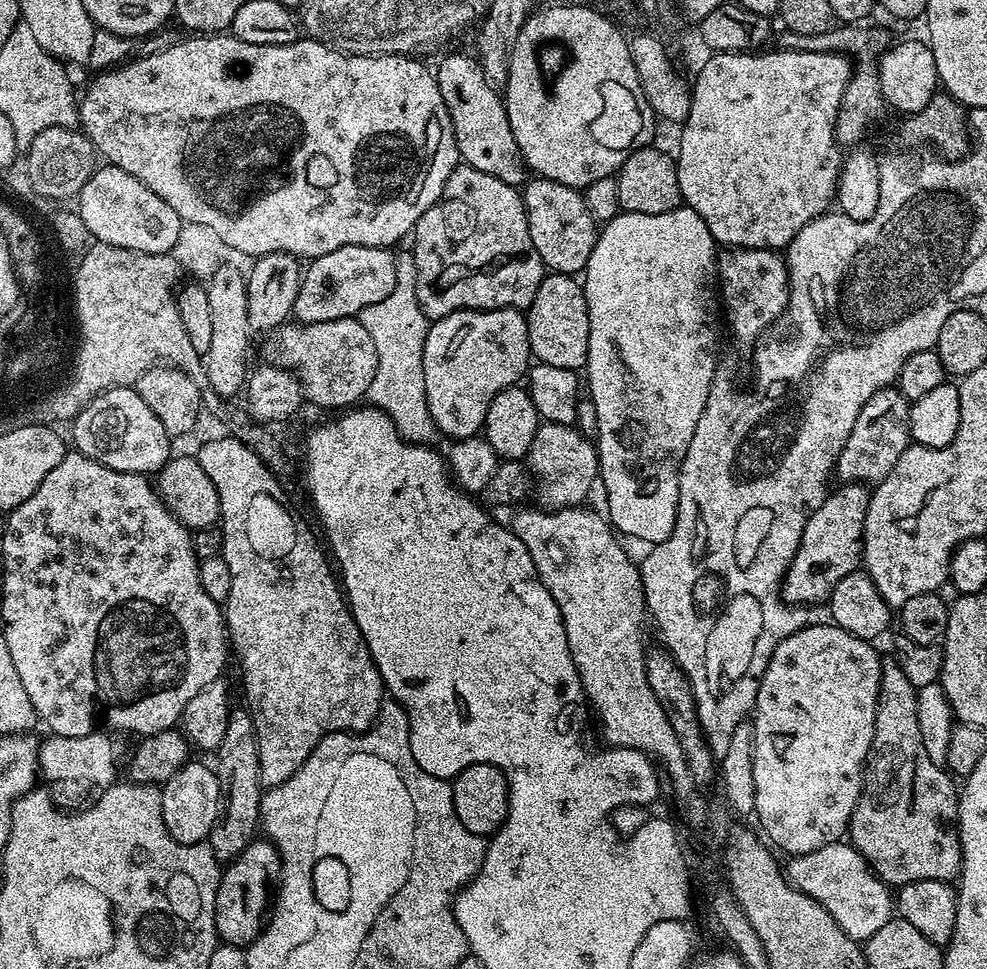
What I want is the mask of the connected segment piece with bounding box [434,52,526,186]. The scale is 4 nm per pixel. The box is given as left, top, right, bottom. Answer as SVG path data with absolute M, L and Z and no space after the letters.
M456 52L440 65L435 65L438 90L442 90L442 102L450 114L456 145L461 161L482 174L490 174L513 186L525 183L526 165L518 142L514 142L514 130L510 130L510 118L504 109L504 97L487 80L486 74L475 55L463 56Z

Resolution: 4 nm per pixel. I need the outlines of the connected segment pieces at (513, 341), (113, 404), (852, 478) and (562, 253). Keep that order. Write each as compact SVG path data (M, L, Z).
M467 308L431 321L426 334L426 346L422 350L422 374L426 378L426 406L441 437L455 442L477 435L486 422L486 410L490 410L490 402L494 402L502 390L517 387L525 379L532 359L528 321L519 308Z
M132 386L98 394L71 421L70 428L75 451L110 470L155 474L174 455L173 437Z
M885 386L862 406L858 418L854 422L854 430L850 430L850 438L842 446L836 459L835 475L841 476L844 484L862 484L875 486L894 470L894 462L902 458L908 448L910 434L910 402L895 386Z
M532 178L523 185L522 195L530 242L534 242L534 250L538 250L538 258L542 258L545 269L549 273L560 272L563 276L583 273L598 235L598 222L590 210L586 210L583 191L562 186L562 182Z

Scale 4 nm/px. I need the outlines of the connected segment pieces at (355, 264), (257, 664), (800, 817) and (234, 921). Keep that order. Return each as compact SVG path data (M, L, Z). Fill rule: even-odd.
M342 246L311 261L300 277L298 298L292 316L302 324L334 322L338 318L359 317L366 306L382 302L397 286L396 256L391 249L370 246Z
M226 437L219 438L218 441L206 442L198 450L195 458L202 466L202 470L206 470L210 482L214 482L214 490L218 490L218 502L220 503L218 527L220 537L224 543L222 555L226 566L230 566L230 598L222 606L226 625L226 639L230 645L231 655L234 660L236 656L237 662L240 663L240 680L244 683L245 702L243 701L243 703L246 705L246 711L248 711L252 719L256 745L258 746L260 783L265 789L277 788L282 786L282 782L286 782L300 769L302 762L306 762L306 758L310 758L310 754L316 749L323 736L329 736L331 732L359 734L368 731L376 723L380 715L380 708L386 703L384 679L380 677L380 671L377 670L370 650L354 622L352 610L348 607L348 601L341 585L338 583L337 573L334 571L333 565L326 559L326 552L321 541L318 536L318 541L316 541L316 536L310 529L299 528L296 525L296 520L292 517L287 502L284 501L286 488L276 480L274 474L259 460L258 455L254 454L254 451L248 449L242 442L235 440L234 437Z
M831 622L825 624L809 623L808 627L800 628L794 634L787 636L776 644L774 654L760 678L760 689L756 695L754 709L754 802L756 803L754 816L760 819L764 827L763 835L777 849L788 852L789 857L810 854L814 850L822 850L822 846L837 843L847 833L848 823L852 817L854 806L860 797L860 786L864 779L864 762L868 758L870 742L874 738L874 718L876 717L876 703L880 689L880 670L882 656L875 652L873 645L862 638L854 638L854 634L846 634L838 625Z
M267 838L253 839L252 843L246 846L246 850L242 850L242 854L238 854L235 860L221 871L214 910L217 937L225 944L251 944L266 923L270 897L279 883L280 852Z

